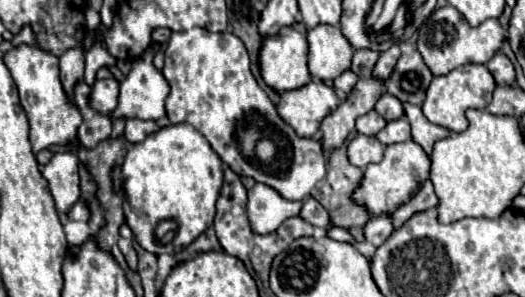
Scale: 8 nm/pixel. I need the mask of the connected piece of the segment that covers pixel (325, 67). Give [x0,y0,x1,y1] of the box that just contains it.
[307,26,353,80]

